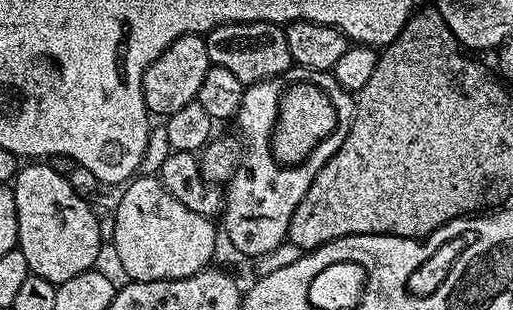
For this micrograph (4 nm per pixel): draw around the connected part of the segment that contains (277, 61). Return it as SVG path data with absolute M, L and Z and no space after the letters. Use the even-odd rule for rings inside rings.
M227 23L212 28L204 36L206 53L211 66L230 69L238 81L251 85L258 81L266 81L270 77L278 77L293 67L290 57L290 45L286 45L284 27L278 23Z

